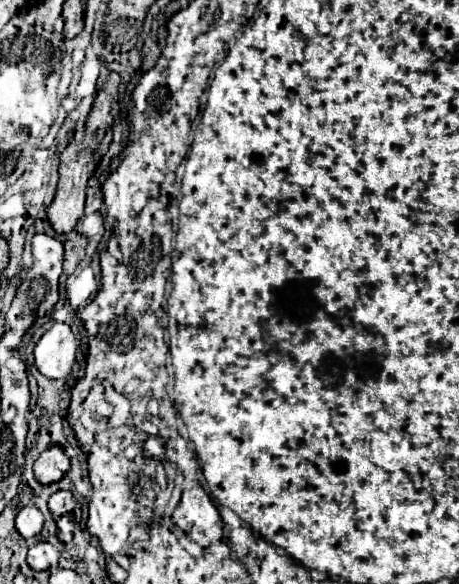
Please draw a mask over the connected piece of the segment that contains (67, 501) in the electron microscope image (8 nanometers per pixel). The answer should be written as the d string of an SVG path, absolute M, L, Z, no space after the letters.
M56 491L56 493L52 493L50 499L48 499L48 507L50 507L52 517L58 519L58 517L62 517L64 513L74 511L76 499L74 499L74 495L72 495L70 491Z

